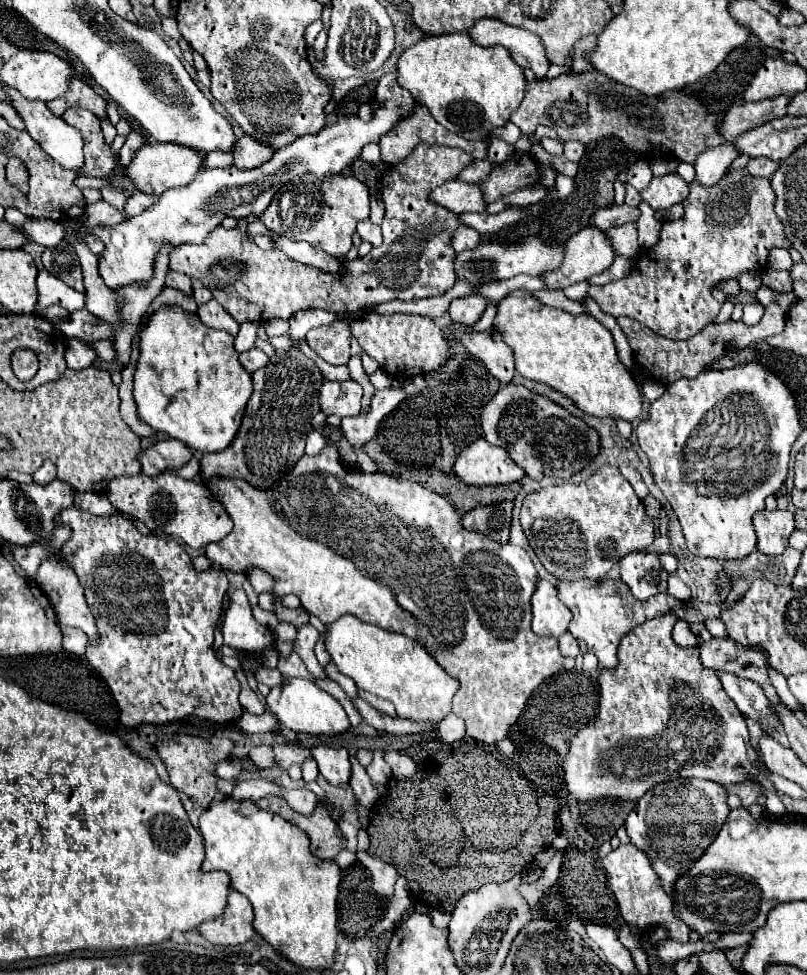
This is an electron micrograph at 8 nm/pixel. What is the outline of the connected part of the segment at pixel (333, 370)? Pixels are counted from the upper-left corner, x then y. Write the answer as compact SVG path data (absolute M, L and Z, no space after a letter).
M306 340L300 341L300 350L314 361L325 379L331 381L346 381L347 379L351 379L347 365L335 366L328 364L310 348Z

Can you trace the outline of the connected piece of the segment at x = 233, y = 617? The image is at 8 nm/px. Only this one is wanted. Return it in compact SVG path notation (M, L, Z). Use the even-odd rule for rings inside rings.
M237 589L231 595L229 607L221 617L221 633L224 644L239 652L261 653L261 643L275 641L273 633L255 621L247 593L243 589Z

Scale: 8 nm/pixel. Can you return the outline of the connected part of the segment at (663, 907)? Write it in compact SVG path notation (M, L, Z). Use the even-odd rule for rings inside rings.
M633 843L619 845L603 859L603 867L609 875L611 889L619 903L621 915L627 923L635 923L641 931L647 931L649 927L655 927L655 925L665 925L671 933L671 939L681 941L681 943L689 941L689 927L673 915L671 897L663 891L659 875L655 875L649 863L649 857L641 849L637 849Z

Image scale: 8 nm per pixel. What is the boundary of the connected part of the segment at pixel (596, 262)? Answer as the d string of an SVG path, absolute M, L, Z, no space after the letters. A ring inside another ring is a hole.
M595 227L579 229L565 243L565 257L557 271L539 275L547 289L565 289L579 281L587 281L591 275L605 271L615 259L615 253L607 237Z

